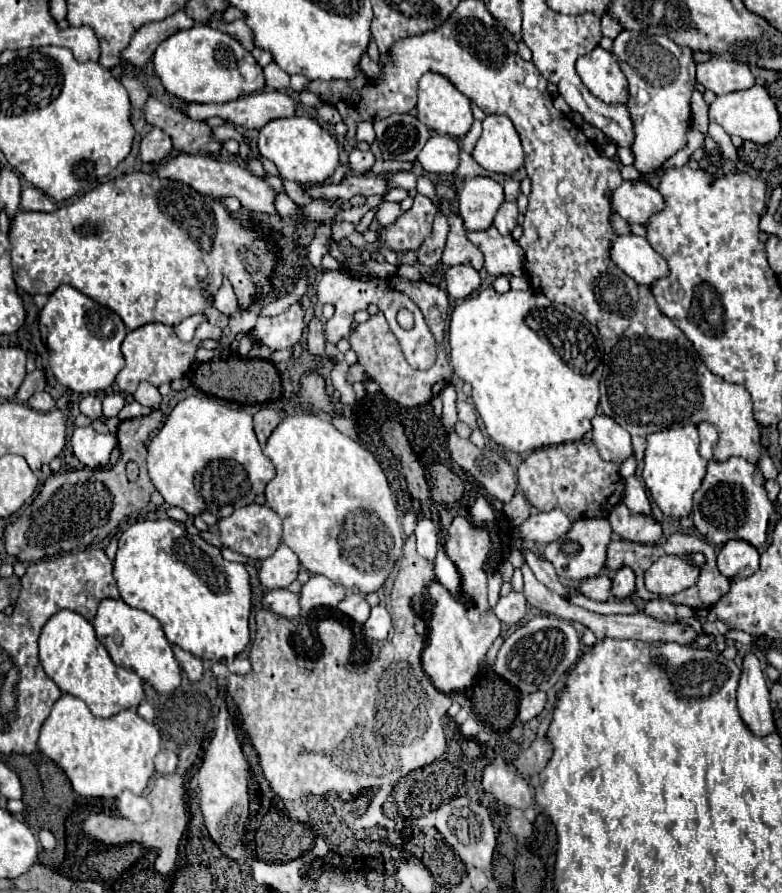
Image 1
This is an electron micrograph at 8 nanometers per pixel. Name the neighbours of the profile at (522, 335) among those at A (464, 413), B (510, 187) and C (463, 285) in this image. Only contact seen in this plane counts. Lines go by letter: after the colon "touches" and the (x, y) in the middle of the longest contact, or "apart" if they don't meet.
A: touches (473, 406)
B: apart
C: touches (470, 294)

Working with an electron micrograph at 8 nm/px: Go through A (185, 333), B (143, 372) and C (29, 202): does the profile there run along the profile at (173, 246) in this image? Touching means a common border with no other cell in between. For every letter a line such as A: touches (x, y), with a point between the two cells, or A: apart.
A: touches (190, 316)
B: touches (152, 322)
C: touches (39, 211)

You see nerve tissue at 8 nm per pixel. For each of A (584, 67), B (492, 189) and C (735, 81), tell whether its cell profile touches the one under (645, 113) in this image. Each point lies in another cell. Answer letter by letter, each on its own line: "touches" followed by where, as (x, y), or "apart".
A: touches (623, 74)
B: apart
C: touches (695, 76)

